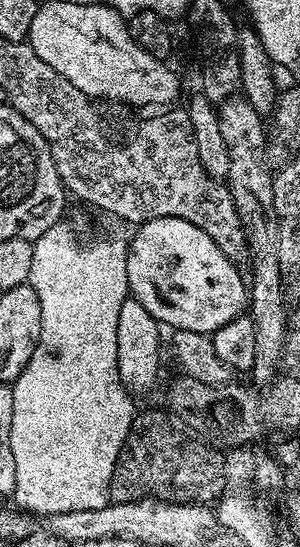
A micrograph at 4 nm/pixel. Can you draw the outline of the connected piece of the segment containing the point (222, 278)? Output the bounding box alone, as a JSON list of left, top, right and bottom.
[126,217,249,336]

